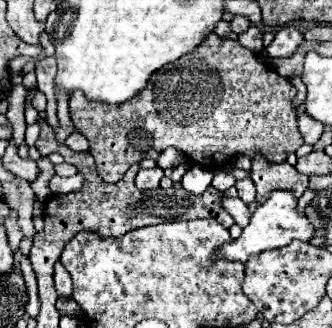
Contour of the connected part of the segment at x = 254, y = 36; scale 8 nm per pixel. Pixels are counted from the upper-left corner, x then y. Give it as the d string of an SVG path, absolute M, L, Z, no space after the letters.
M250 25L248 31L240 33L240 35L238 35L238 41L240 41L244 47L248 47L250 51L254 51L254 53L260 53L260 51L264 49L264 47L262 47L262 31L260 31L256 25Z

